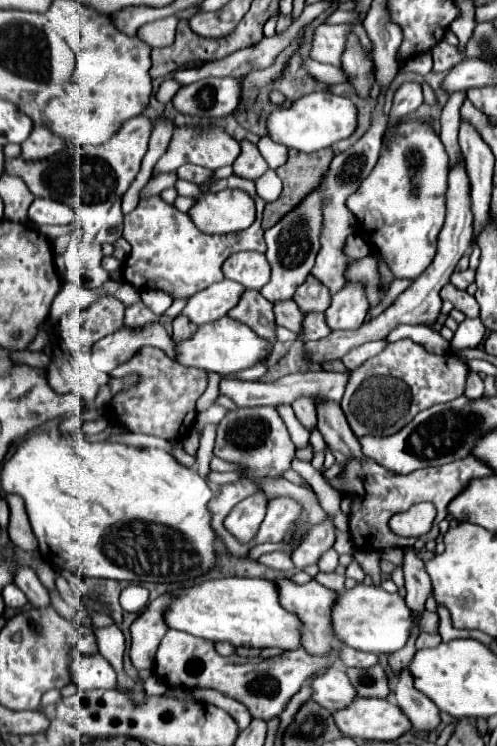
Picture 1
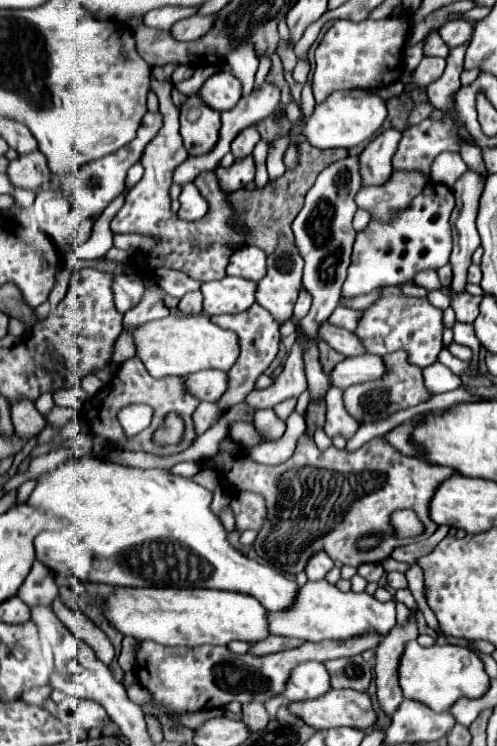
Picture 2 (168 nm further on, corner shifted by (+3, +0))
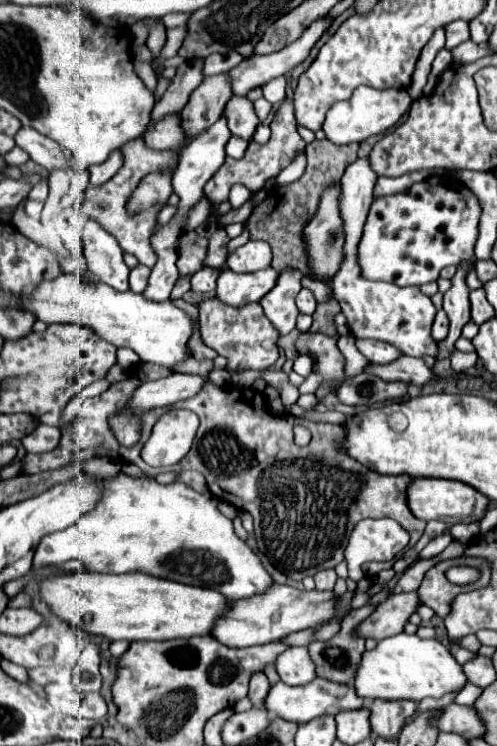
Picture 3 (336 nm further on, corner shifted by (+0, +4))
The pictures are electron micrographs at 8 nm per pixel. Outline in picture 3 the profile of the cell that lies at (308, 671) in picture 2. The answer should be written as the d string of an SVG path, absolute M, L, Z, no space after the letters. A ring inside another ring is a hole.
M301 646L287 648L277 658L275 668L287 686L303 686L317 678L315 662L311 660L307 648L301 648Z

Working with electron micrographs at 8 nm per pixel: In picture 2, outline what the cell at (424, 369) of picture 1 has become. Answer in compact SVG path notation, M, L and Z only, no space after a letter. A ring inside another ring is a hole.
M404 352L388 354L388 356L384 356L384 360L390 368L390 372L386 376L382 376L380 380L374 380L374 382L348 386L348 390L344 390L344 406L346 406L348 414L352 418L356 418L358 422L374 422L394 410L410 408L410 406L416 406L430 398L430 394L422 382L422 370L414 364L408 364Z

